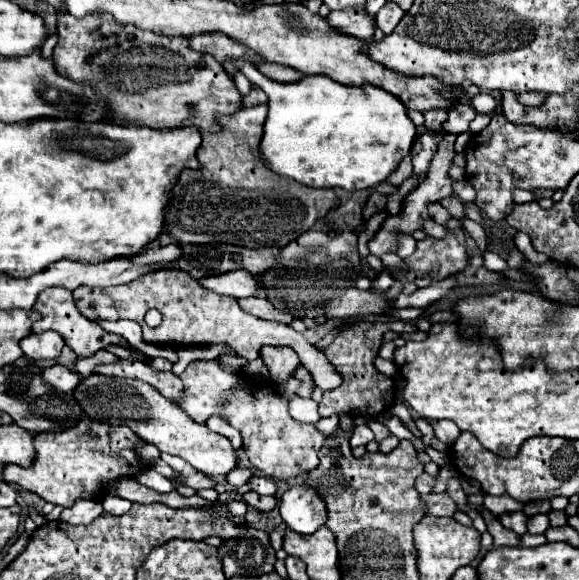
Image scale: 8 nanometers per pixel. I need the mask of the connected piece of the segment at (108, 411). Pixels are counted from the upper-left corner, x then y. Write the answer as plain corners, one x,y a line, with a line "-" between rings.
98,376
86,378
76,390
76,400
82,404
82,410
96,420
108,424
126,424
132,428
142,440
154,444
160,452
168,452
184,458
196,470
208,476
226,476
236,468
238,456
232,448
230,440
210,432
208,426
194,422
176,402
164,398
156,388
146,382
130,380
130,378
108,378

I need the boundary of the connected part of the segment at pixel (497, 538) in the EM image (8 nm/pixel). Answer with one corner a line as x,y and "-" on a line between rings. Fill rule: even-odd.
488,510
482,512
486,524
488,524
488,532
494,538
494,546
518,546
520,544
520,536
508,528
504,528
500,524
500,520
496,516
492,516

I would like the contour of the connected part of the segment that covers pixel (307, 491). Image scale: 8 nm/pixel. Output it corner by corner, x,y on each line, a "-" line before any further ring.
292,486
280,498
280,514
286,526
298,534
314,534
326,524
326,506
314,488

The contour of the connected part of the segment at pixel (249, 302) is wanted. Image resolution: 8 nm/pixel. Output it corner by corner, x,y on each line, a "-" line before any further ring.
242,298
240,308
262,320
274,320
274,322
282,322
282,324
290,324
294,320
290,314
276,310
274,304
270,304
266,298

